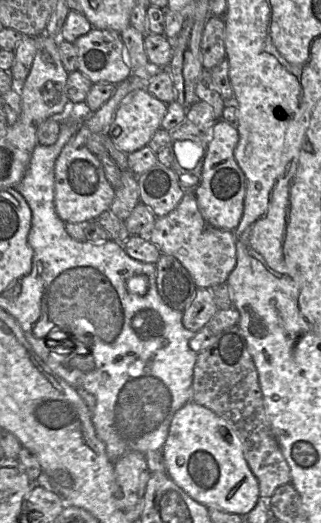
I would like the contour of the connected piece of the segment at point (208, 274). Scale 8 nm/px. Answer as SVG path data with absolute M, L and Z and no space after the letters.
M185 191L174 210L156 218L148 238L161 253L174 256L183 264L197 288L209 288L225 283L236 265L234 231L215 228L209 224L199 211L193 191Z

